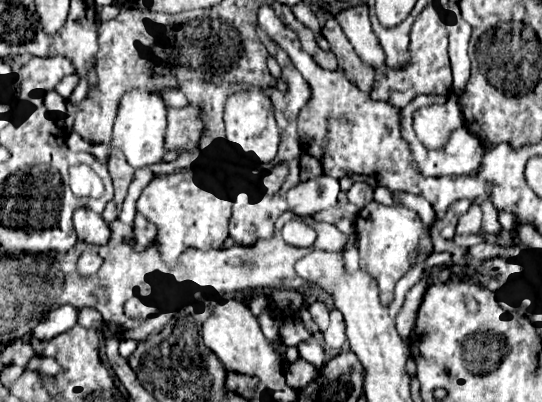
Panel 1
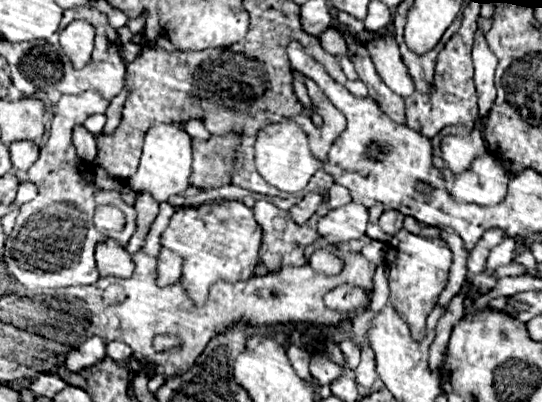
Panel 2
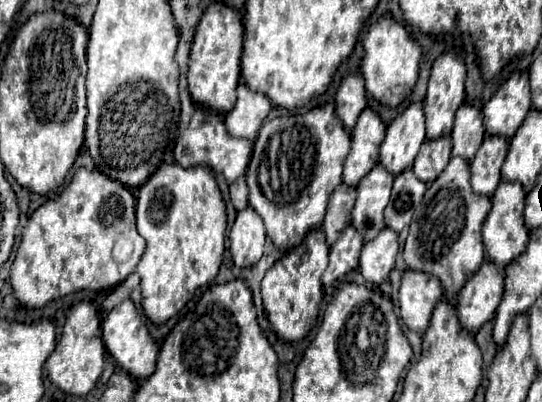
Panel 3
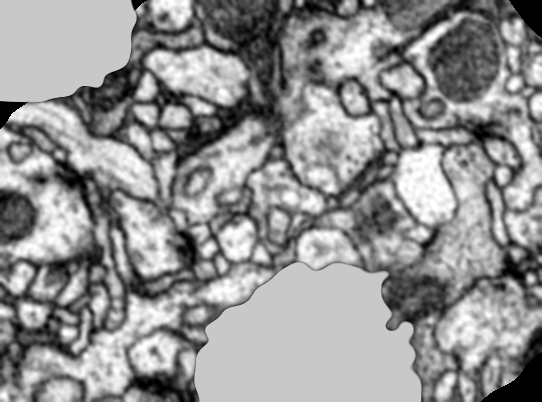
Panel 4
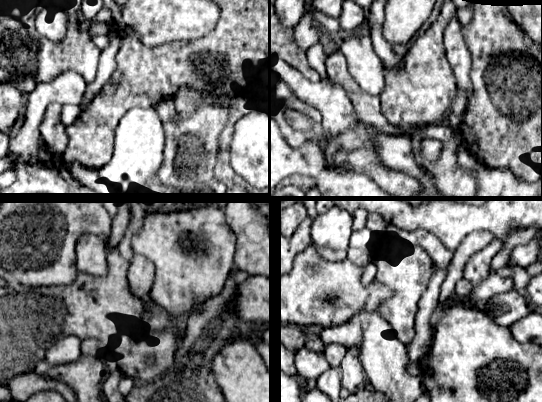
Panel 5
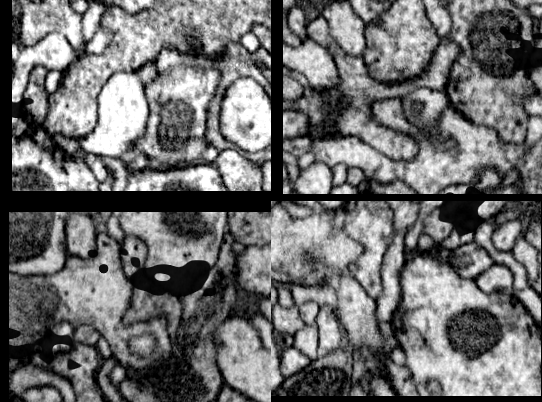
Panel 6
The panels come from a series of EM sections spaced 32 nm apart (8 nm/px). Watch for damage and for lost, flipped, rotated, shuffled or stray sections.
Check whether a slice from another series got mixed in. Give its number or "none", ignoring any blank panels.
3

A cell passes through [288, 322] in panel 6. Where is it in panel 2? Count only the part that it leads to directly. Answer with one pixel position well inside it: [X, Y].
[323, 369]

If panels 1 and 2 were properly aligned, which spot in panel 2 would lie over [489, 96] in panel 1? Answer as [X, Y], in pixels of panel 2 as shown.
[513, 125]

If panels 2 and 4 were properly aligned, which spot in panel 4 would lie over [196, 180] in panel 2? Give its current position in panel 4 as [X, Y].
[385, 189]

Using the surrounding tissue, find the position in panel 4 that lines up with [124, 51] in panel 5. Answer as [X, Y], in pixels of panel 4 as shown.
[494, 259]

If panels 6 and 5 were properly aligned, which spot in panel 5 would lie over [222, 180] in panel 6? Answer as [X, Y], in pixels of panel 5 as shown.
[231, 226]

